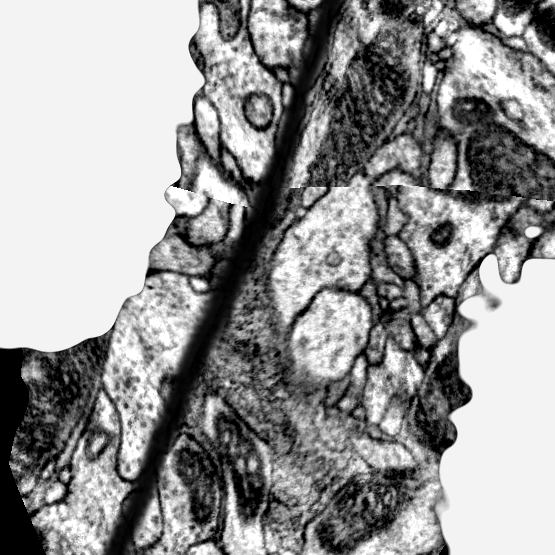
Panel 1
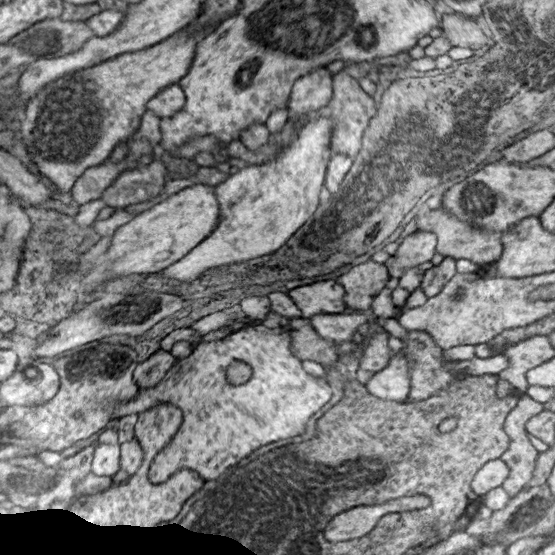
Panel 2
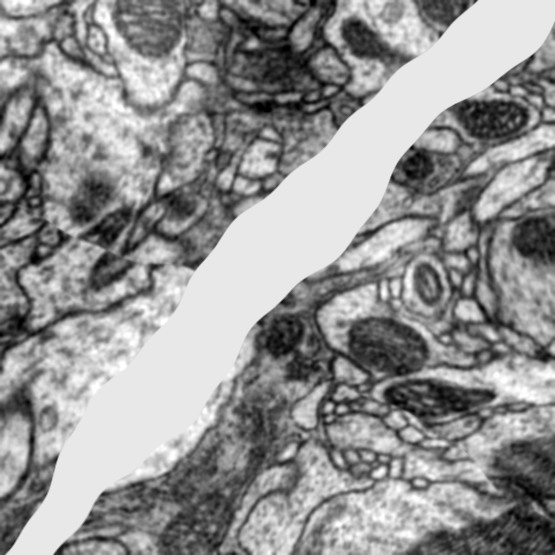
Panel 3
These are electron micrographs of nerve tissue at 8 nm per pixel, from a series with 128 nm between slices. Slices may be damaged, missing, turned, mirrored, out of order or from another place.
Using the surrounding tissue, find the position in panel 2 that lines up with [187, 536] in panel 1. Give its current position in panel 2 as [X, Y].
[62, 388]

